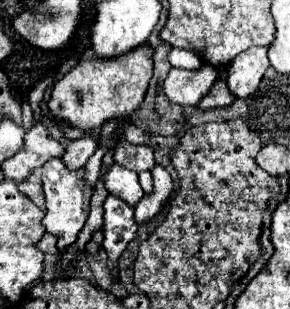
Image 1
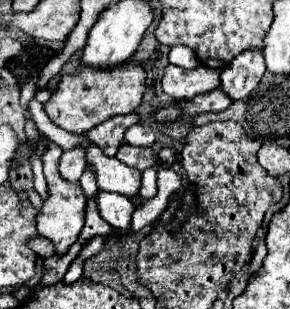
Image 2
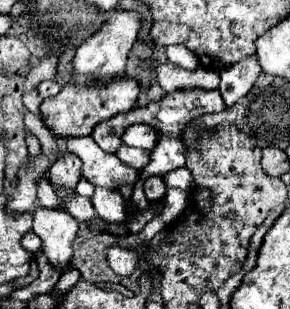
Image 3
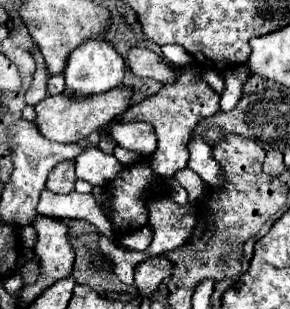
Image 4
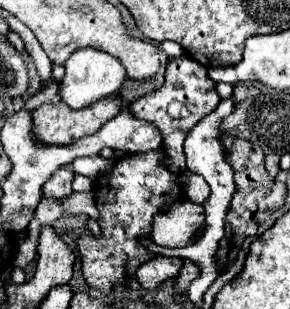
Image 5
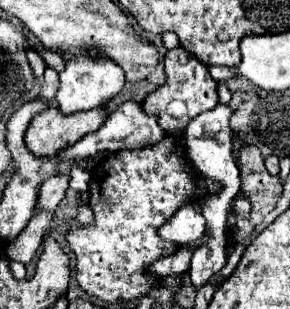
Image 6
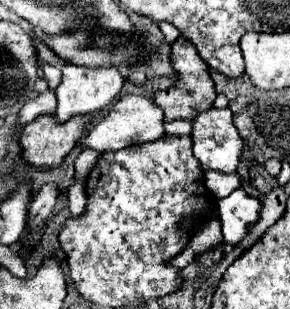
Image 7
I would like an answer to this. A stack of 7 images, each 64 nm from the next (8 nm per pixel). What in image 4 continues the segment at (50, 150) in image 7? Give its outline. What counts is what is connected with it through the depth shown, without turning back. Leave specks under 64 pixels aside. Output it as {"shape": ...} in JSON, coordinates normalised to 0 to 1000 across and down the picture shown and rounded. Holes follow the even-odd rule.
{"shape":[[[428,278],[400,285],[400,298],[366,298],[359,311],[324,311],[317,324],[276,324],[276,337],[248,337],[248,324],[234,324],[234,311],[221,311],[221,304],[166,311],[117,350],[131,427],[166,453],[228,460],[228,466],[303,447],[317,427],[338,427],[372,395],[386,395],[400,375],[428,369],[448,343],[448,311],[455,311],[455,298]]]}

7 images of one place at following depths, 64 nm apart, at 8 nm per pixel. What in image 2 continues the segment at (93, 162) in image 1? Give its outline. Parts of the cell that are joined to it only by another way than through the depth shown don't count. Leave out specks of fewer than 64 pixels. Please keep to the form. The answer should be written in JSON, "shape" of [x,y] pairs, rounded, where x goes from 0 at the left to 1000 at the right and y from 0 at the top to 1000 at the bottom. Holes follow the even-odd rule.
{"shape":[[[297,544],[297,557],[283,563],[283,576],[276,576],[276,602],[283,602],[297,641],[317,641],[317,634],[338,621],[338,608],[331,608],[331,583],[324,583],[310,544]]]}

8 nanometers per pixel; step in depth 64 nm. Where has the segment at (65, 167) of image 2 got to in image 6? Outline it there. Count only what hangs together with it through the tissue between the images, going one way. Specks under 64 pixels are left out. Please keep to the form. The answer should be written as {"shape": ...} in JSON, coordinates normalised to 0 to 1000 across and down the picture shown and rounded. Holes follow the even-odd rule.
{"shape":[[[200,563],[179,570],[166,583],[152,583],[138,595],[131,615],[131,647],[124,647],[124,680],[159,680],[159,686],[186,686],[200,654],[221,641],[221,621],[234,615],[234,570]]]}

